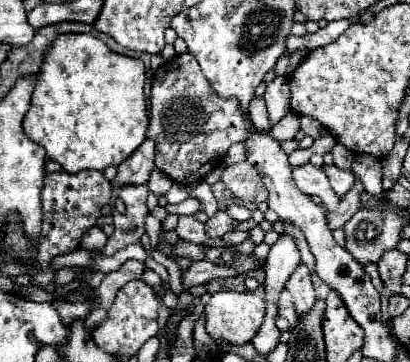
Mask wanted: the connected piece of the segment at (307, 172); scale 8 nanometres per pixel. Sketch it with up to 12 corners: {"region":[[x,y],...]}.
{"region":[[321,166],[293,168],[295,184],[309,196],[319,196],[327,210],[341,200]]}

